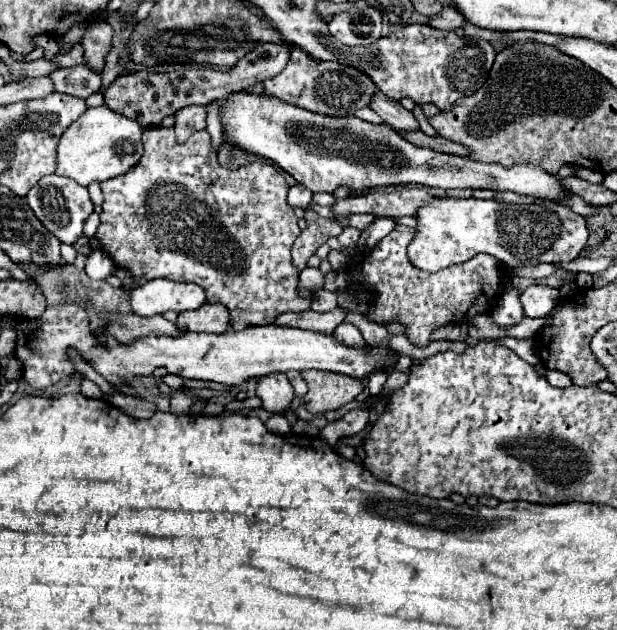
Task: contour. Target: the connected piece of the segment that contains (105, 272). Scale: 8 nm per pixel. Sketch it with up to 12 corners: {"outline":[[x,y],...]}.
{"outline":[[93,250],[85,272],[93,280],[105,280],[115,270],[113,260]]}

